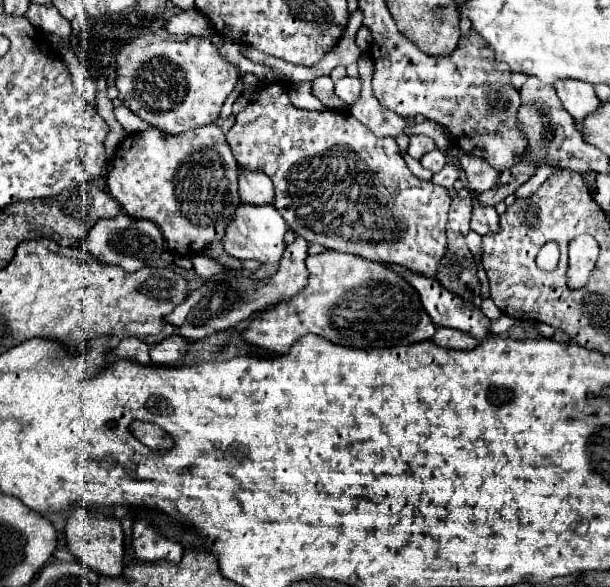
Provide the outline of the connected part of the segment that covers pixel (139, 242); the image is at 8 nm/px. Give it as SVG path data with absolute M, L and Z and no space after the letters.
M120 213L112 219L96 221L96 225L88 231L84 239L84 247L100 263L118 265L124 271L138 271L140 267L154 265L160 259L160 255L164 253L164 237L160 235L160 229L156 223L148 219L134 219Z

